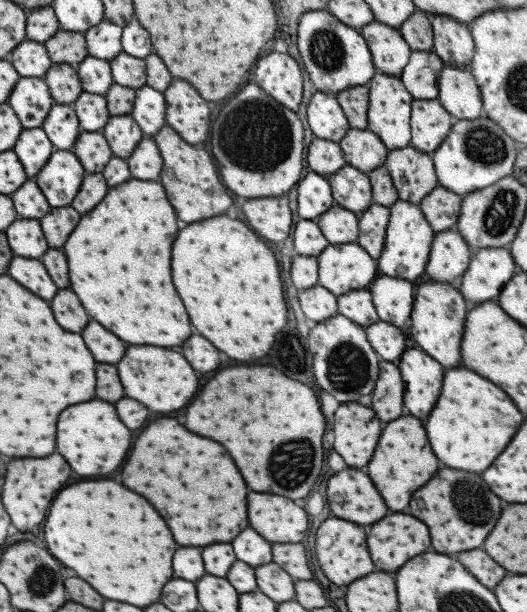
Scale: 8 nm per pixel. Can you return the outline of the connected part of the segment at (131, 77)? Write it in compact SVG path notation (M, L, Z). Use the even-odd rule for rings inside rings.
M120 51L108 62L113 83L132 90L136 90L145 84L145 63L143 59L131 57L131 55Z

